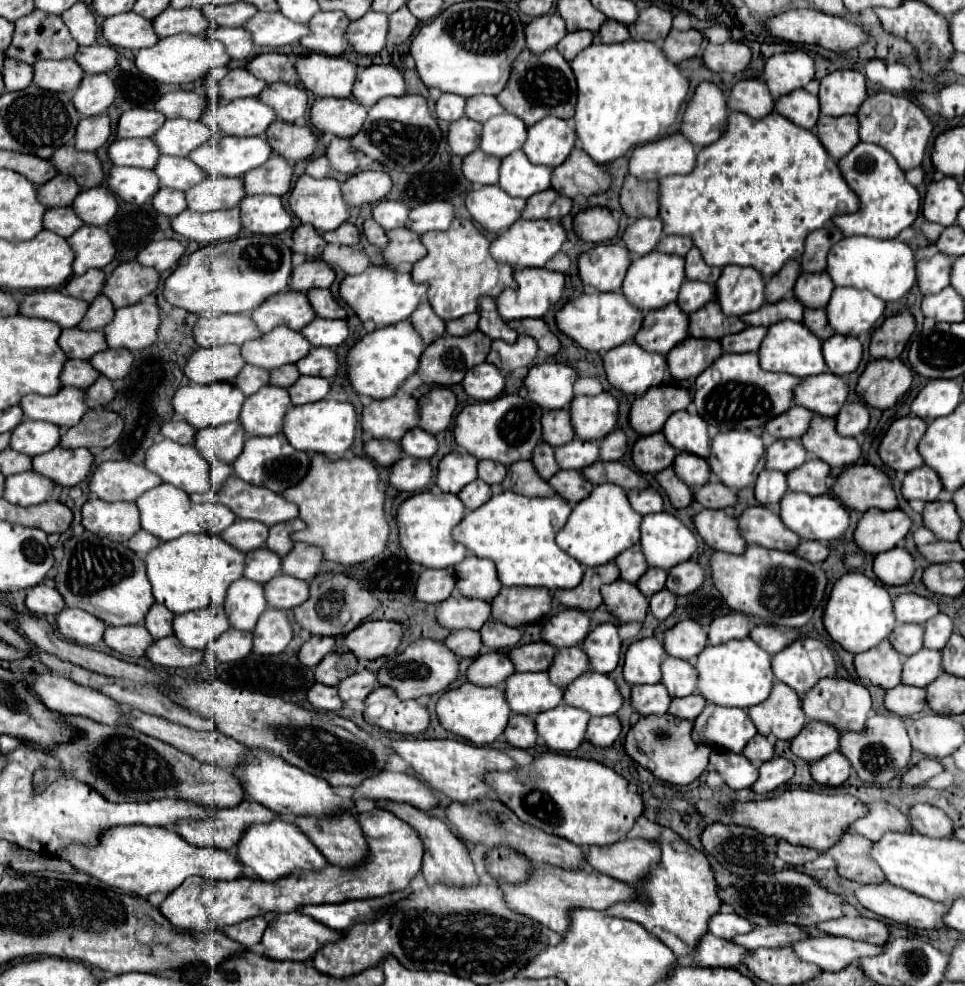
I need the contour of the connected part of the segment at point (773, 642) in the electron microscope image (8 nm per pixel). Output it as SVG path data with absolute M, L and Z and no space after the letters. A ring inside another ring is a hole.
M756 625L750 631L750 639L764 647L764 651L768 651L770 655L776 655L778 651L788 647L788 637L776 625Z

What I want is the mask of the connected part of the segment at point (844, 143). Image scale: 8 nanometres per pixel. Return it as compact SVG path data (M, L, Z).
M822 115L820 123L816 125L818 137L834 161L842 159L856 147L856 143L860 141L858 129L860 123L856 115L842 115L842 117Z

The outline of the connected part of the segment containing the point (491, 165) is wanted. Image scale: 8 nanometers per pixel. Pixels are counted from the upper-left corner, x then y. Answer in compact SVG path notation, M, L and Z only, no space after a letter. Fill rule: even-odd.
M476 149L472 155L466 155L462 163L464 177L474 185L498 183L498 171L500 171L500 159L480 149Z

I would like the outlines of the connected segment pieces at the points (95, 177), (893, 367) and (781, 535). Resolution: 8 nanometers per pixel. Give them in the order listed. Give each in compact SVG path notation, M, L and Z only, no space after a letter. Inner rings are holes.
M74 145L60 147L56 151L56 155L52 155L52 163L60 173L74 177L82 189L102 185L102 181L106 177L104 169L102 169L102 161L98 159L98 155L76 151Z
M874 359L858 381L858 395L870 407L890 409L910 389L912 369L900 359Z
M748 507L740 517L740 533L752 545L760 545L766 549L778 549L794 553L800 545L800 537L790 531L778 513L768 507Z

